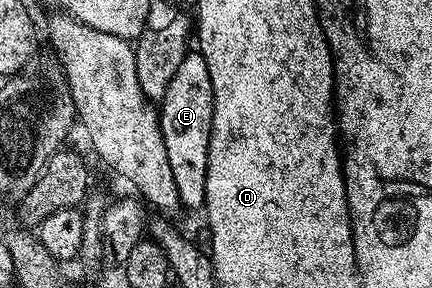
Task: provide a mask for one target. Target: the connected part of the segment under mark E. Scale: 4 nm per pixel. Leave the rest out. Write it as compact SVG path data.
M188 53L183 57L183 63L160 100L159 118L163 141L167 145L167 157L171 161L171 173L175 173L175 185L182 204L186 208L200 208L205 201L207 149L213 128L213 86L211 73L207 73L207 61L199 53Z

